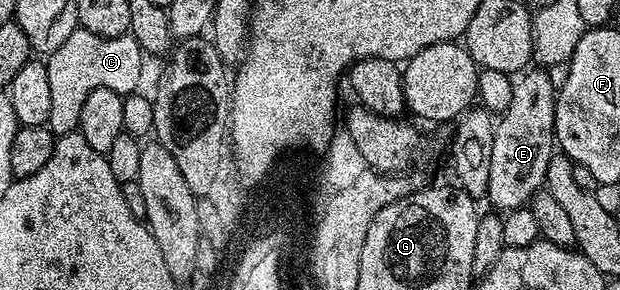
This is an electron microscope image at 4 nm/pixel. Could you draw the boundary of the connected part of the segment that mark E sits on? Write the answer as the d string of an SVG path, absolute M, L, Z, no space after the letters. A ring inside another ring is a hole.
M533 66L514 79L511 106L500 113L492 143L491 176L488 202L497 210L524 208L536 192L545 188L547 166L555 155L555 106L557 88L555 80L544 67Z

